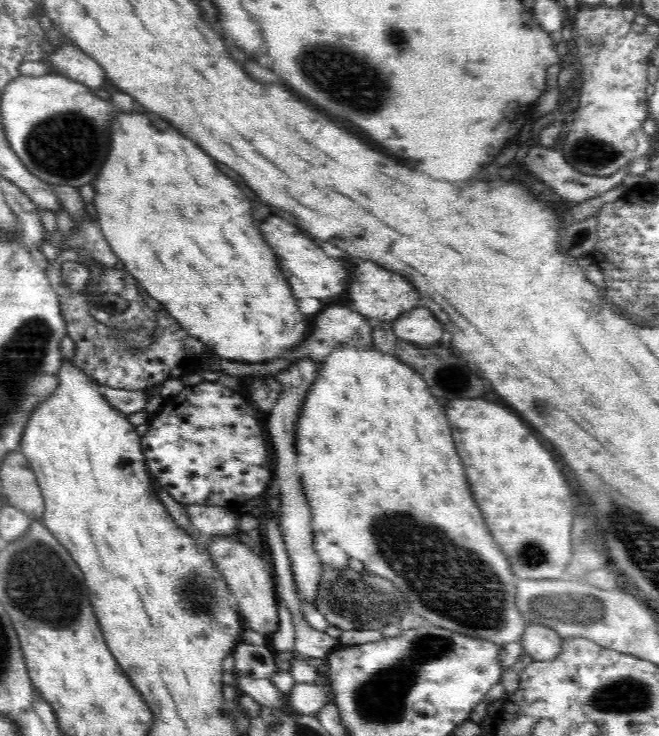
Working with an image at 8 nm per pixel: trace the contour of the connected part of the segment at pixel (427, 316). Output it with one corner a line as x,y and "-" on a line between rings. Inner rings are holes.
414,308
404,312
394,322
394,335
397,339
424,347
442,338
442,324
432,316
428,308

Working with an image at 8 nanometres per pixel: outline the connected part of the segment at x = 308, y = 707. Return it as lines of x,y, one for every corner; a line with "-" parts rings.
295,683
290,690
289,704
302,715
315,716
331,701
329,688
315,683

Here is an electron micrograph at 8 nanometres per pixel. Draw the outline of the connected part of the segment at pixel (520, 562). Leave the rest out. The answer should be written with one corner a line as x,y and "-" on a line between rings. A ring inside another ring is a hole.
456,398
446,406
446,416
454,432
458,454
462,456
470,488
492,536
506,552
514,574
524,579
561,579
572,556
570,532
574,520
574,502
554,456
538,442
528,426
508,408
484,398

